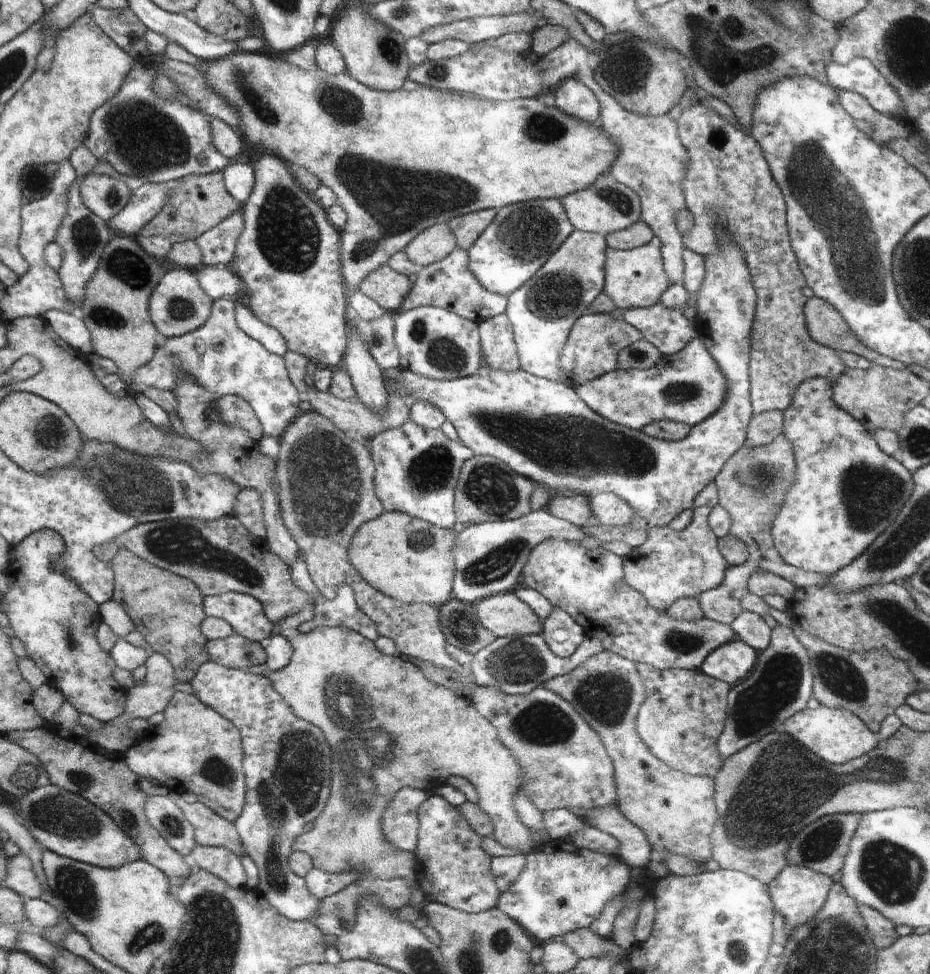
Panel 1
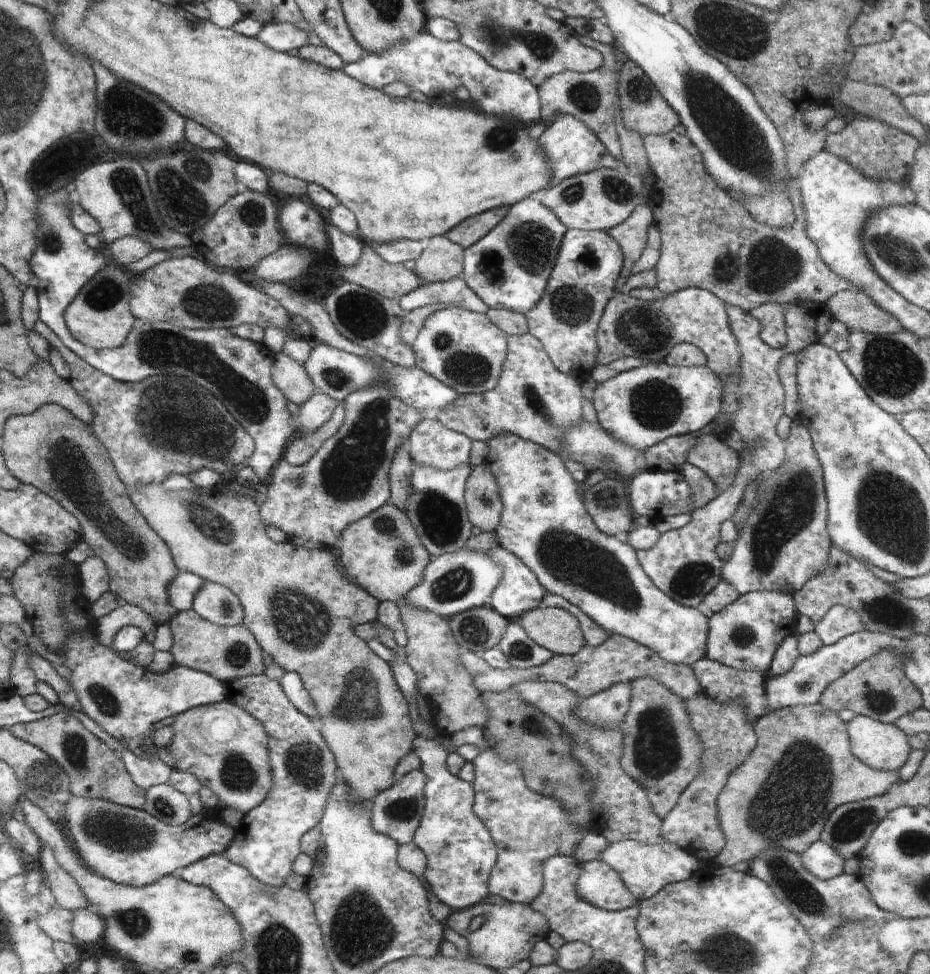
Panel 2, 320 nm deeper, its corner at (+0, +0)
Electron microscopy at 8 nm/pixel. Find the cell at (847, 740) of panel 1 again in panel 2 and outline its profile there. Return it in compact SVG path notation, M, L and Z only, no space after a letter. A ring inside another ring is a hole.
M857 715L847 722L851 753L879 771L897 771L912 752L908 736L896 725Z

